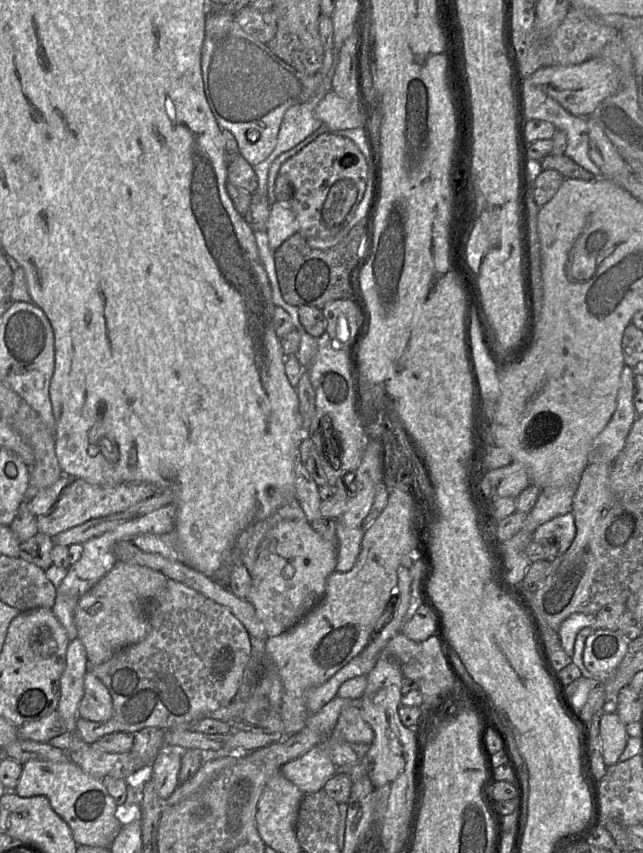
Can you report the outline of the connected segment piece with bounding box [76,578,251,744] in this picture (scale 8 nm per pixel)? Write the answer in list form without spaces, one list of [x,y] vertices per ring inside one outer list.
[[[168,578],[162,592],[142,604],[149,621],[146,637],[118,650],[100,664],[90,664],[91,671],[109,690],[113,702],[112,717],[97,722],[78,717],[76,731],[84,742],[92,744],[112,732],[137,731],[147,727],[168,729],[199,721],[208,713],[228,705],[236,696],[241,678],[251,656],[250,636],[241,621],[225,606],[195,589]]]

